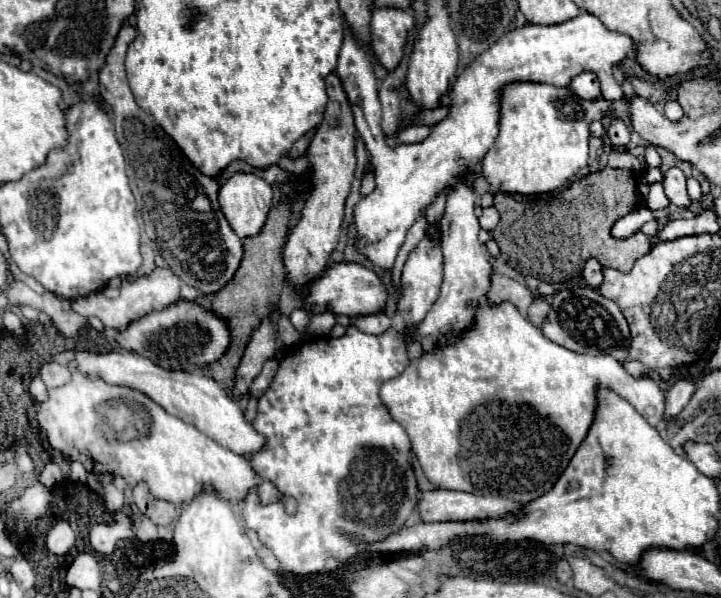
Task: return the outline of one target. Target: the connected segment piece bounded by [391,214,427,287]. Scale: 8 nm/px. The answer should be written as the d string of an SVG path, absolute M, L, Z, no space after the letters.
M423 214L407 232L405 242L397 255L394 267L391 272L392 281L395 287L400 286L401 274L407 257L409 253L415 249L418 243L425 236L426 229L427 220L425 219L425 214Z

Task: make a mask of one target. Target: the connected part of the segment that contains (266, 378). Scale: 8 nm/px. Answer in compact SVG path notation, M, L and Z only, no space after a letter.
M265 367L265 369L261 371L261 375L259 375L259 377L255 377L255 381L251 383L251 387L249 387L249 395L259 399L259 397L261 397L261 395L267 391L267 387L269 387L269 383L271 383L273 375L275 375L275 371Z

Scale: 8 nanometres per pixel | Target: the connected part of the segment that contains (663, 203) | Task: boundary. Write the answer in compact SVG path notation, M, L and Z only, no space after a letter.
M663 183L651 185L649 195L647 195L647 207L651 211L659 211L659 209L667 209L667 205L669 205L669 199L667 199L667 195L663 191Z

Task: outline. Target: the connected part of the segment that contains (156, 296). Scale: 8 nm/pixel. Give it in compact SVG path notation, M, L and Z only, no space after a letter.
M163 267L163 269L155 269L151 271L149 275L143 275L143 277L135 277L135 279L123 279L121 283L121 293L119 297L115 299L107 299L103 297L103 293L91 293L87 297L79 297L79 299L73 299L71 305L77 313L83 313L85 317L97 317L103 321L105 327L111 327L111 329L117 329L117 331L123 331L127 329L127 325L139 321L141 317L145 317L147 313L153 313L153 311L161 311L165 309L167 305L175 303L179 299L179 287L181 287L181 281L179 277L175 277L175 273L169 269L169 267Z

